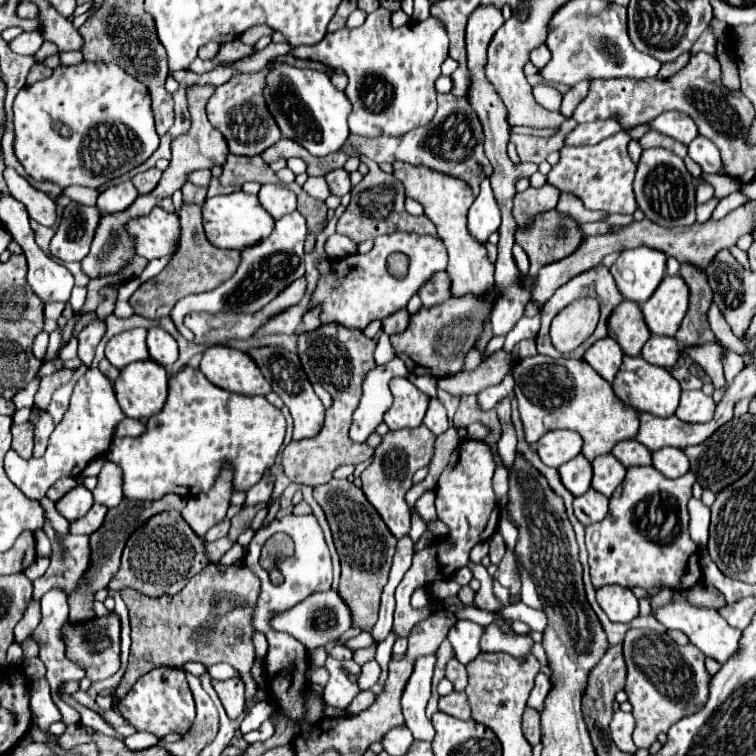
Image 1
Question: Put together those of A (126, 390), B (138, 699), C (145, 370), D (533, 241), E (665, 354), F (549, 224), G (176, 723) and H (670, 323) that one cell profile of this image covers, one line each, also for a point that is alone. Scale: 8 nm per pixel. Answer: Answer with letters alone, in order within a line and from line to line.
A C
B G
D F
E
H

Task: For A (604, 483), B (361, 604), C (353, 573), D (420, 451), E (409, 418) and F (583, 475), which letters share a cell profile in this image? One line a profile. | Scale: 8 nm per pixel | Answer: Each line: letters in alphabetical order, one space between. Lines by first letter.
A
B C
D
E
F

